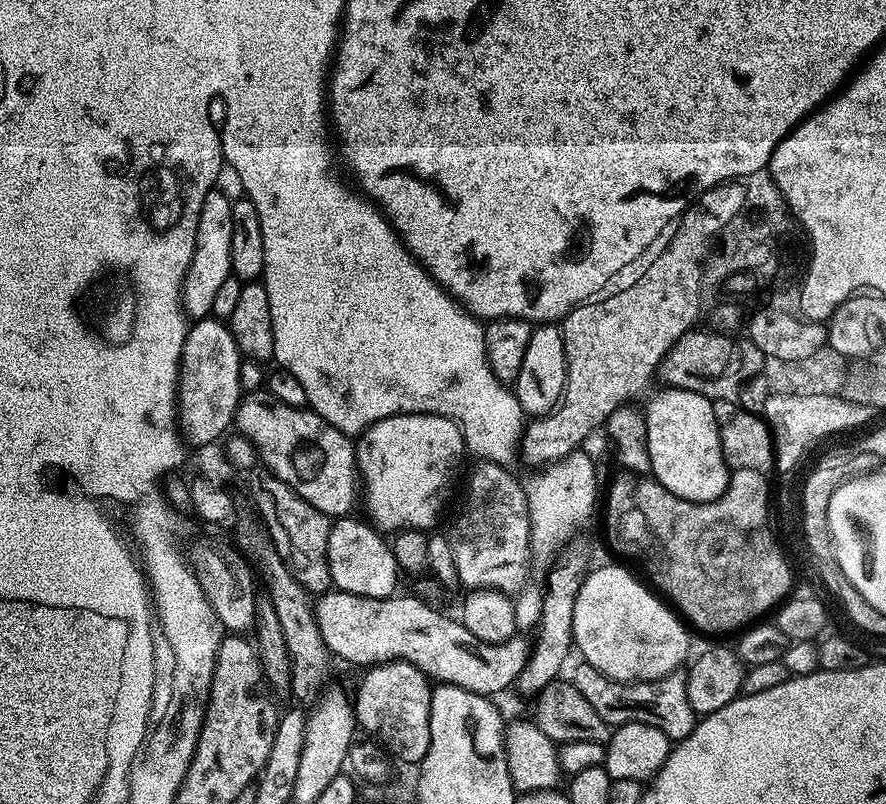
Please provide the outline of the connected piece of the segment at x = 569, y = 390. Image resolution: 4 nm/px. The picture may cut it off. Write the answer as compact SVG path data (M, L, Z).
M740 182L716 184L713 186L716 192L710 190L712 196L702 193L695 204L678 218L680 228L672 226L658 234L658 238L654 238L654 242L638 254L638 258L626 260L613 276L609 276L607 291L601 298L579 304L564 317L562 331L568 359L568 380L564 383L563 397L555 410L533 419L525 427L522 437L523 455L525 452L536 466L558 461L577 451L592 428L601 427L600 404L604 404L604 392L608 392L608 388L629 388L632 391L632 384L647 385L676 340L697 323L695 320L700 316L700 255L707 250L712 235L716 236L735 216L745 211L748 192L742 185Z

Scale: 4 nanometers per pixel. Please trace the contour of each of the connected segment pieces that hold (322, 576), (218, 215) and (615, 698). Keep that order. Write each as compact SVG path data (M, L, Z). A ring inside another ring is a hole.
M256 466L247 473L248 492L256 503L255 511L273 540L278 554L284 559L290 574L309 594L323 594L333 587L328 561L328 543L333 521L304 501L284 481L263 466Z
M213 190L206 194L206 202L202 202L202 210L198 214L194 258L190 258L188 273L184 275L184 289L180 291L180 302L193 321L212 316L216 291L222 287L222 282L226 282L228 276L233 275L230 262L232 203L220 190Z
M583 662L577 664L576 673L570 676L572 684L582 693L582 698L586 698L586 702L598 710L598 718L610 726L642 722L662 730L662 734L666 734L673 742L685 740L695 730L698 714L690 706L683 671L674 671L660 680L637 680L635 684L626 684L622 680L611 680L594 666Z

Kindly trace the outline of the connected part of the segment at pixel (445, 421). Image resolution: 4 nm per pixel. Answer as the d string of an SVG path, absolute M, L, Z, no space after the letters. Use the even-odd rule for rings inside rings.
M406 414L382 418L374 422L355 441L358 480L362 485L362 502L368 507L367 519L381 533L399 534L405 530L429 530L436 524L444 503L448 500L448 487L460 472L460 463L466 457L464 434L448 416L434 414Z

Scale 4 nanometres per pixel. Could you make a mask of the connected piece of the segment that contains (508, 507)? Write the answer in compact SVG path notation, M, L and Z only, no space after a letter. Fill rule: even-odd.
M480 462L468 480L464 509L450 531L454 563L461 585L471 590L492 587L498 592L521 591L530 561L530 522L524 484L516 481L502 464Z

